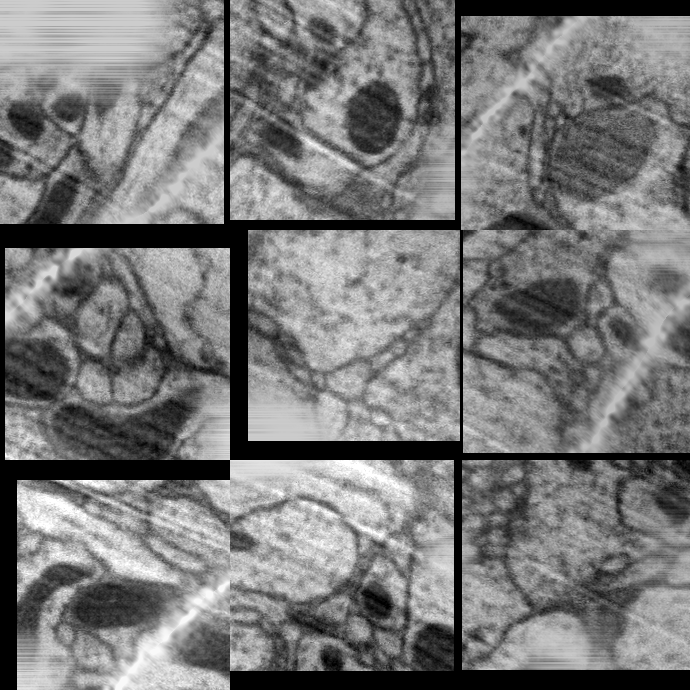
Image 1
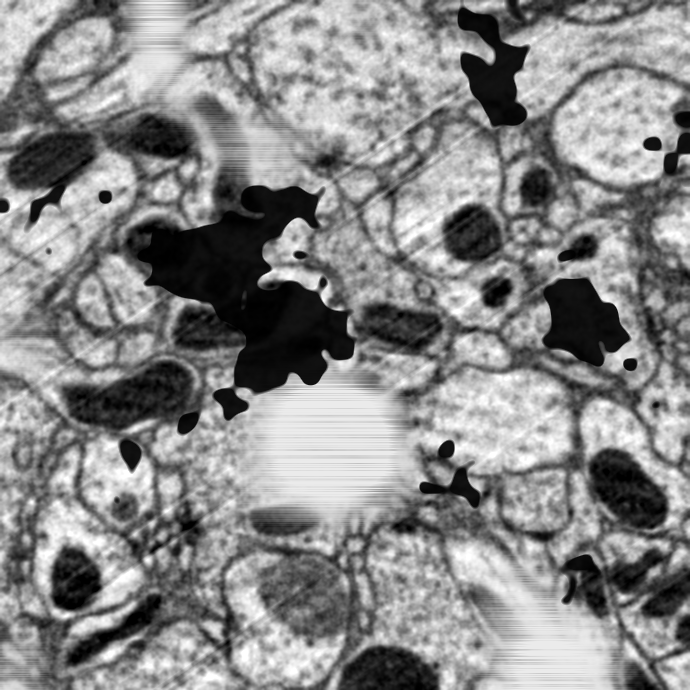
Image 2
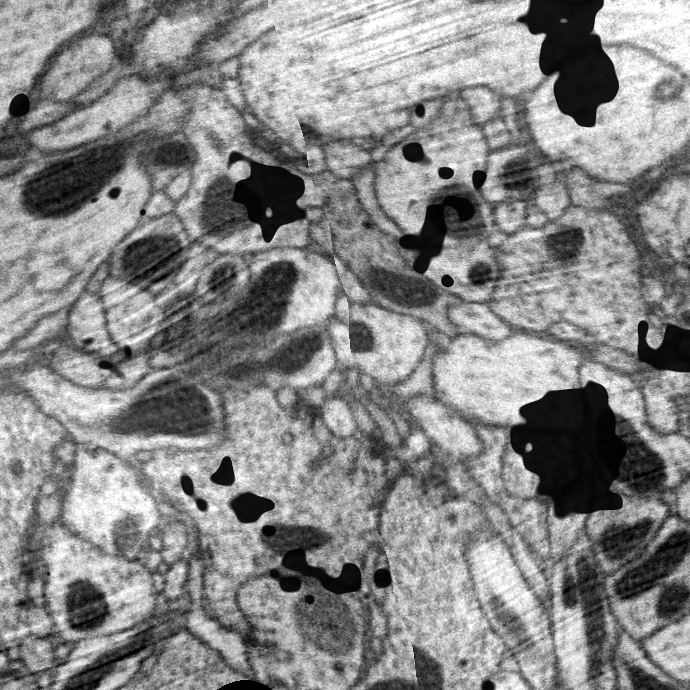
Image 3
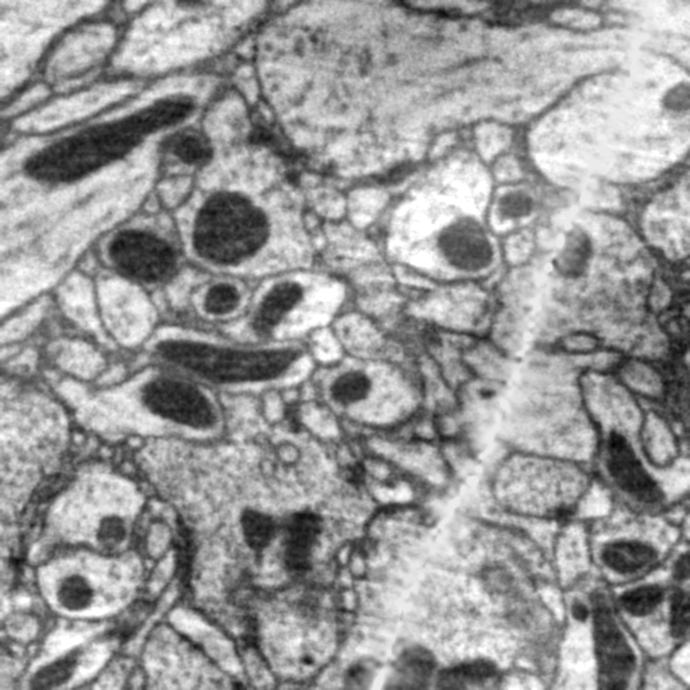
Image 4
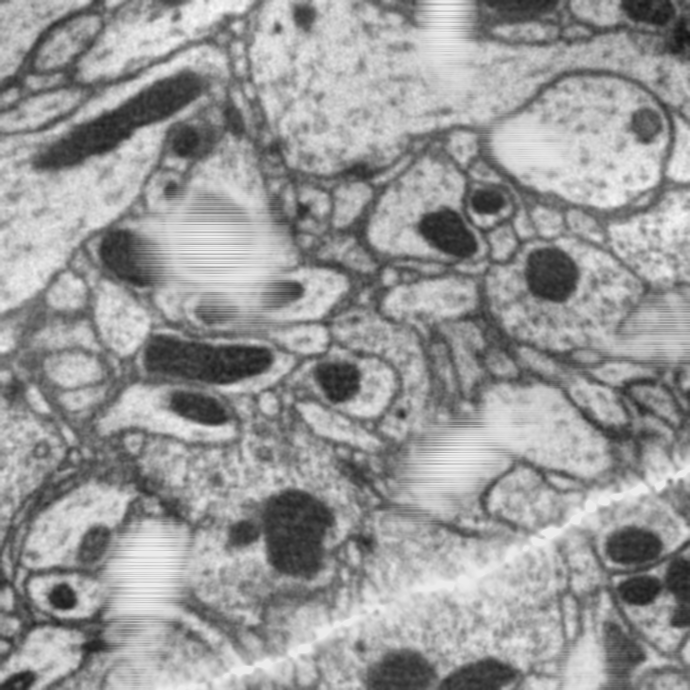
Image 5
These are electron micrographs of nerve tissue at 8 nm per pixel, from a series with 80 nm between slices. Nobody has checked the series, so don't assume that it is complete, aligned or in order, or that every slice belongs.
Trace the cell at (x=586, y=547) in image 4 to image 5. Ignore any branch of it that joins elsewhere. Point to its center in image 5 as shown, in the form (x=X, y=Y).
(x=586, y=575)

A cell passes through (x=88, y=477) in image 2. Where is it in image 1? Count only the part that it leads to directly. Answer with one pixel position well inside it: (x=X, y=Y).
(x=325, y=5)

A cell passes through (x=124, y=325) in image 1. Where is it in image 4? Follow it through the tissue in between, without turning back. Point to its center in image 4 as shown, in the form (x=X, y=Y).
(x=75, y=297)

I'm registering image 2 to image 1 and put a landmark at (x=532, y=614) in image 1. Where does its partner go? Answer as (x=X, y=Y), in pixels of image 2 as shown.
(x=629, y=413)

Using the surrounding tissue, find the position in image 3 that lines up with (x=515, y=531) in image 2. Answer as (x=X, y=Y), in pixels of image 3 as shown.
(x=518, y=502)

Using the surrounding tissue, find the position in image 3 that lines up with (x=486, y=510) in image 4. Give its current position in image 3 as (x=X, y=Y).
(x=491, y=489)

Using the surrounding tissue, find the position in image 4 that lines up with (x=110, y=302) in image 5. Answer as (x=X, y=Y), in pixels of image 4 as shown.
(x=113, y=297)

